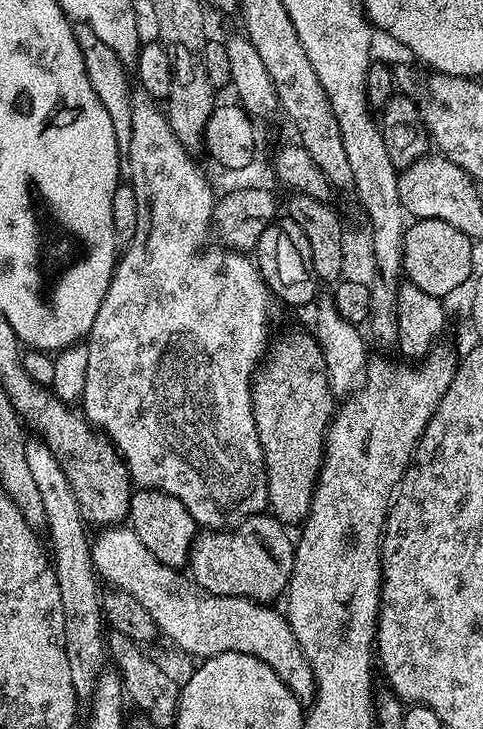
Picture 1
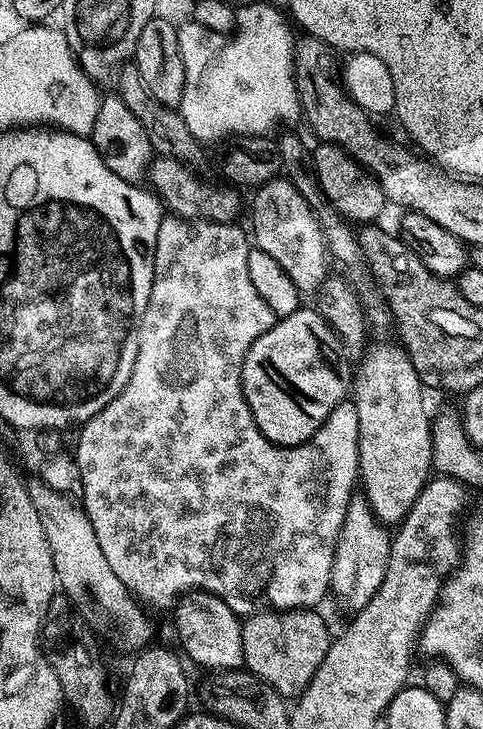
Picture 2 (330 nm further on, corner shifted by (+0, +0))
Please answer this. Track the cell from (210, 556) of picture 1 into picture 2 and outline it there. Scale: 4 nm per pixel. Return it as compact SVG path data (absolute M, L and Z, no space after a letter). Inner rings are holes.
M307 608L291 610L253 611L241 623L243 667L254 673L259 680L269 684L273 690L285 698L302 695L310 678L322 666L330 643L328 624L319 616L319 611Z

